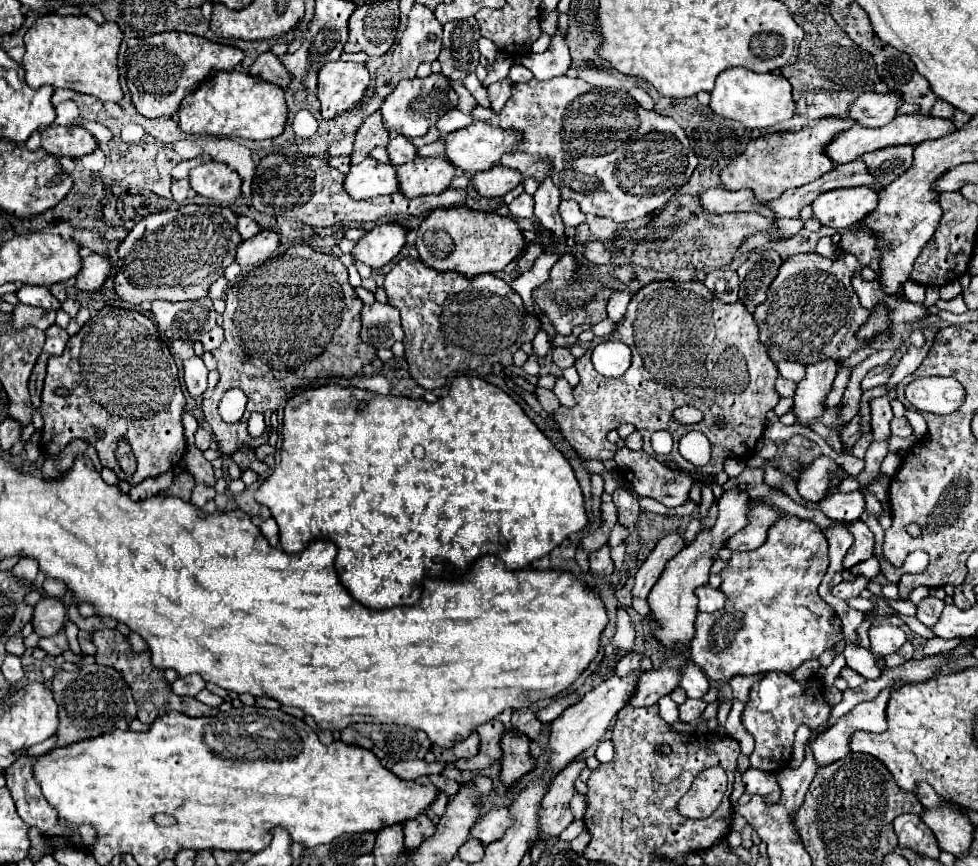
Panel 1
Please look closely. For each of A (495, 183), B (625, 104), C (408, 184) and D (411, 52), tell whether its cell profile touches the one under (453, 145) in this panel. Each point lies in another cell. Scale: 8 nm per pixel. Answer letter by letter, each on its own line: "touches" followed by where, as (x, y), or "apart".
A: touches (485, 170)
B: touches (515, 144)
C: touches (449, 162)
D: apart

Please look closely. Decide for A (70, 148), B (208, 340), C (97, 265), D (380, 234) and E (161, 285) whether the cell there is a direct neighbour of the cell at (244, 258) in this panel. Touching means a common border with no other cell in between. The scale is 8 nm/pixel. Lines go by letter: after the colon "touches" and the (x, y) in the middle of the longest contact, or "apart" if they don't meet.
A: apart
B: apart
C: apart
D: apart
E: touches (235, 250)

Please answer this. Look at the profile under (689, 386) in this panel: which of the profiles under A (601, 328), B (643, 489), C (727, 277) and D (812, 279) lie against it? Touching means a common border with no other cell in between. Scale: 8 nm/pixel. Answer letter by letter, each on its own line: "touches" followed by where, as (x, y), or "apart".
A: touches (612, 331)
B: touches (652, 456)
C: touches (717, 297)
D: touches (761, 340)

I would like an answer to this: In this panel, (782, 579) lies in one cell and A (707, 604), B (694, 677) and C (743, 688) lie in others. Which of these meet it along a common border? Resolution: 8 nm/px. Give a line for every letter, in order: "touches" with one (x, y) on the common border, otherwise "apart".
A: touches (718, 609)
B: touches (701, 669)
C: touches (745, 674)

